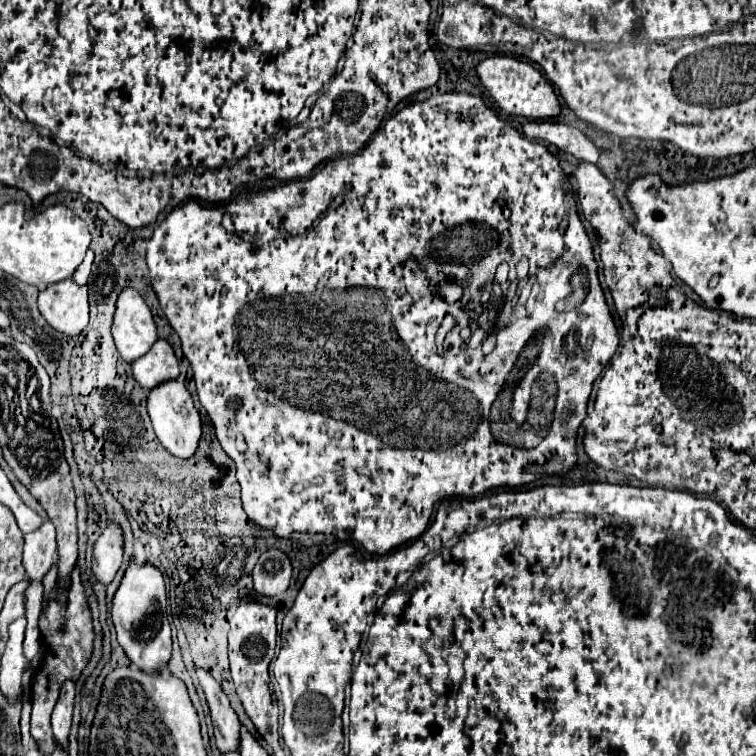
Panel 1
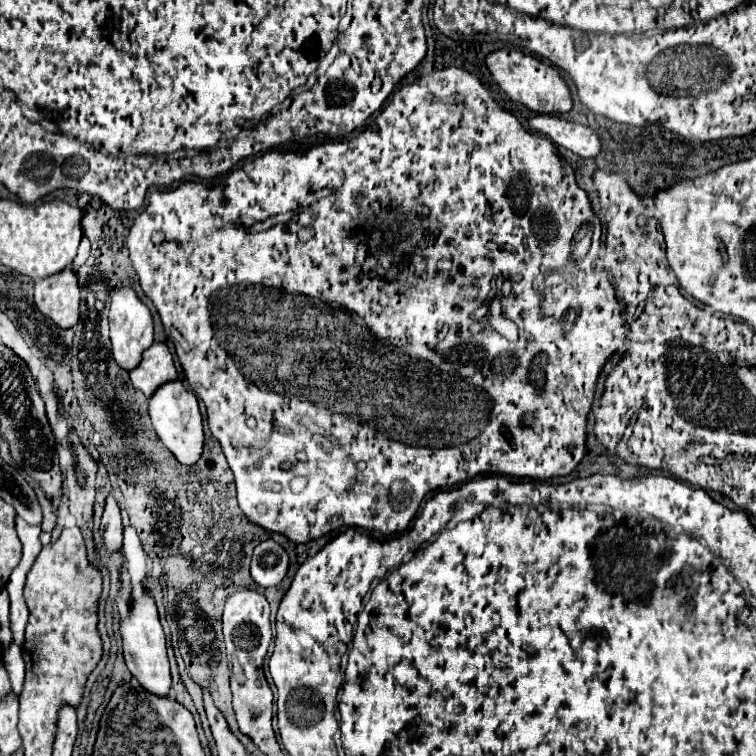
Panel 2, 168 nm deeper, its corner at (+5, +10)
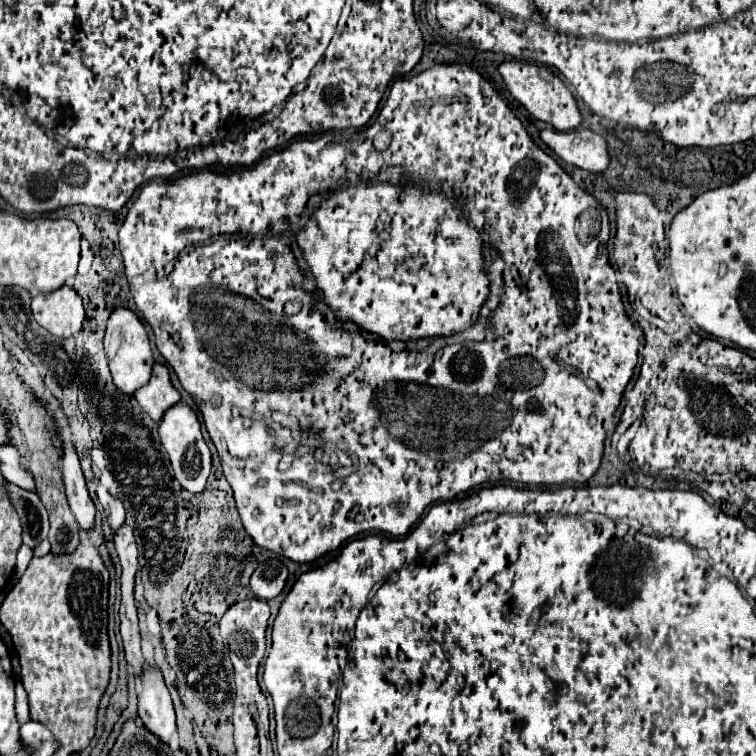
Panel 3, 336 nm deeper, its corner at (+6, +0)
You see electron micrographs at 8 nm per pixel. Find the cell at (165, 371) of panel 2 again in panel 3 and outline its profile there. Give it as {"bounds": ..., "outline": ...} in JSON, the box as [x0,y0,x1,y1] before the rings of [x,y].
{"bounds":[135,365,181,423],"outline":[[[155,365],[149,383],[135,393],[135,399],[137,399],[137,403],[143,407],[143,411],[145,411],[155,423],[159,423],[159,421],[163,419],[165,411],[167,411],[169,407],[173,407],[175,403],[181,401],[181,395],[179,395],[179,391],[171,385],[167,367],[165,367],[165,365]]]}

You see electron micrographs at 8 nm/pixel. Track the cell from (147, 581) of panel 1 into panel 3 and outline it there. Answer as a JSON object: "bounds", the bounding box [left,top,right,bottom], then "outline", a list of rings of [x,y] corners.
{"bounds":[139,669,177,743],"outline":[[[145,669],[139,685],[139,719],[151,735],[155,735],[161,743],[171,743],[177,727],[175,727],[175,711],[171,695],[163,683],[159,669]]]}

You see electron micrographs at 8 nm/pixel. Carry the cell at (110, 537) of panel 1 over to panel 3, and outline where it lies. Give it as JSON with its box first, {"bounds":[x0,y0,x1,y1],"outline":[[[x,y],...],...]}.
{"bounds":[97,485,125,531],"outline":[[[103,485],[97,487],[97,497],[99,497],[99,503],[103,505],[103,509],[105,509],[105,513],[107,513],[107,521],[109,521],[109,525],[111,525],[111,529],[115,531],[115,529],[121,527],[123,521],[125,521],[125,509],[123,509],[121,501],[119,501],[117,497],[113,497]]]}

